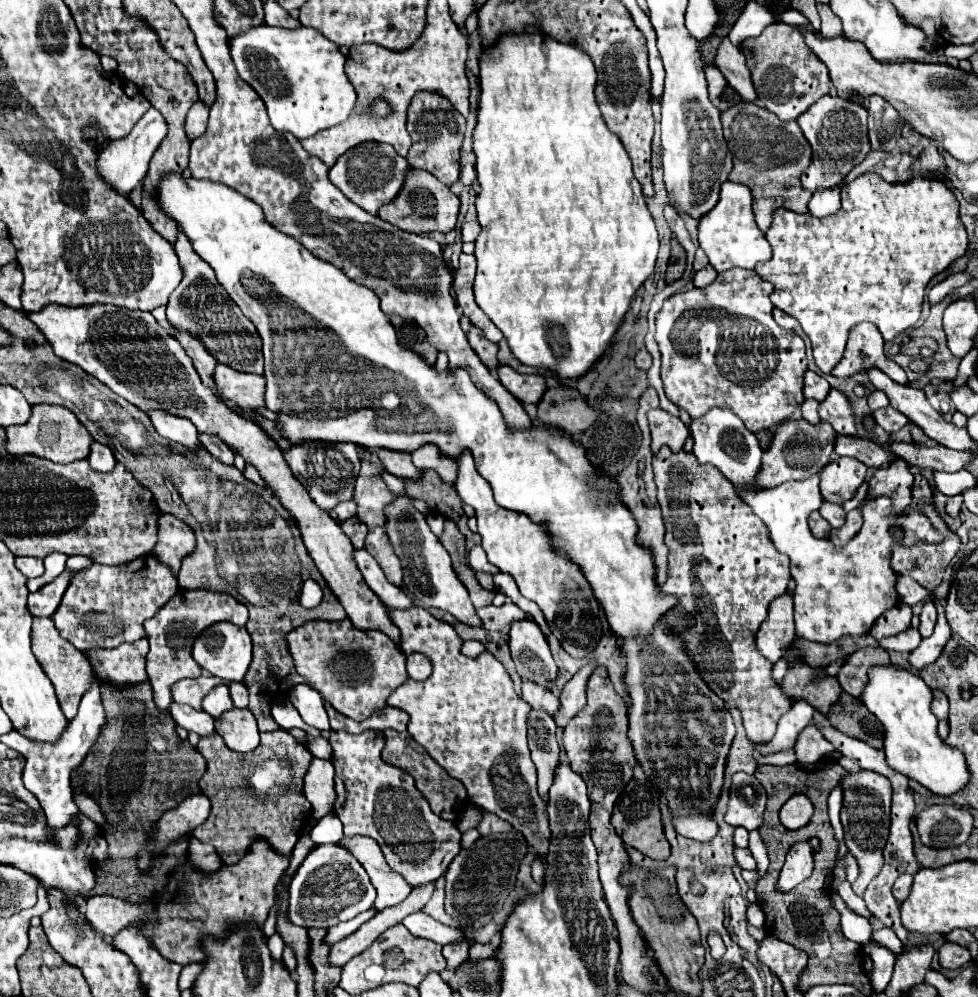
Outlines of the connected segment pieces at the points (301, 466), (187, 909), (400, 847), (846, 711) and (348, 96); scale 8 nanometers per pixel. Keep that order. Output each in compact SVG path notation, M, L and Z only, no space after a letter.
M303 440L289 442L289 452L285 454L285 462L289 464L293 476L307 490L311 500L325 512L331 512L339 502L353 498L355 480L359 474L359 452L357 444L349 442L325 442L325 440Z
M257 840L241 864L223 864L211 876L205 876L191 862L177 866L171 872L163 892L151 896L143 904L133 904L115 896L91 896L85 900L85 916L99 934L109 938L117 936L123 928L139 924L139 932L165 960L187 966L205 958L201 952L203 936L223 936L227 928L243 922L257 922L257 926L263 926L271 906L277 900L277 884L287 866L289 860L281 860L281 856L269 852L269 844L265 844L265 840Z
M331 732L329 744L333 748L331 762L335 766L337 794L333 814L343 822L345 836L361 834L373 838L387 864L405 876L411 886L441 878L461 850L461 832L453 822L441 820L433 814L429 802L417 790L411 774L381 760L381 750L385 746L383 732Z
M841 692L839 704L843 704L843 710L827 712L831 726L873 748L881 748L881 724L877 724L877 718L857 698L845 692Z
M265 24L263 28L251 28L235 36L229 40L229 46L239 76L261 96L275 130L291 132L303 140L345 122L351 114L357 94L345 74L345 56L337 44L315 28L283 30Z

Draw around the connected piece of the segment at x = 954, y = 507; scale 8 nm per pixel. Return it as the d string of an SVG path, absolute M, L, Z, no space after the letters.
M957 494L957 496L953 496L953 498L949 498L947 502L945 502L945 514L947 516L951 516L951 518L959 518L959 512L961 512L961 494Z

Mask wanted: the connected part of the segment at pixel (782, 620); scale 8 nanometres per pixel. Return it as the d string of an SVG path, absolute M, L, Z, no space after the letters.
M789 592L777 596L773 604L769 604L769 616L761 624L757 632L757 650L767 656L771 662L777 662L789 644L795 640L795 624L793 624L793 598Z

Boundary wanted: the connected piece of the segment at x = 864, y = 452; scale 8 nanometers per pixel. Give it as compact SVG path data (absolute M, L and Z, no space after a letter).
M839 436L835 442L835 452L839 456L857 458L867 468L881 468L881 466L891 464L895 460L895 456L885 452L879 444L859 438L859 436Z

